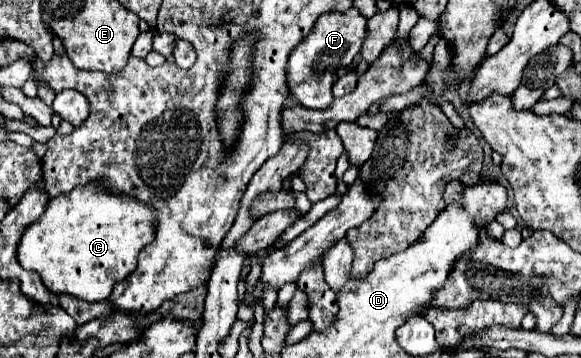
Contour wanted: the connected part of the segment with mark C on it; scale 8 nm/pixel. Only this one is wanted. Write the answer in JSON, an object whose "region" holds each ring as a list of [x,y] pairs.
{"region":[[[92,180],[82,188],[50,200],[42,220],[36,220],[22,236],[18,262],[42,276],[54,294],[70,294],[86,302],[106,300],[116,282],[136,268],[138,252],[156,238],[156,210],[128,194],[116,194]]]}

